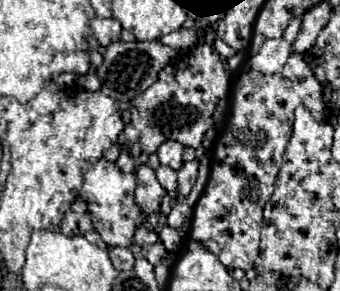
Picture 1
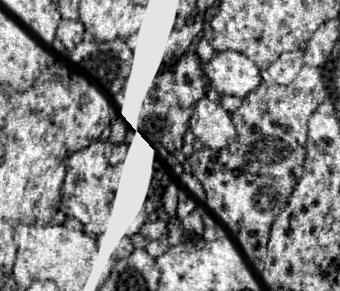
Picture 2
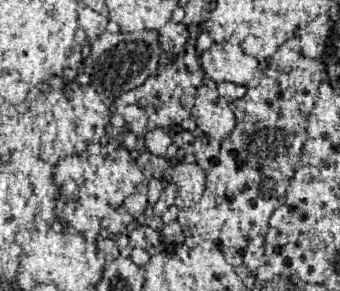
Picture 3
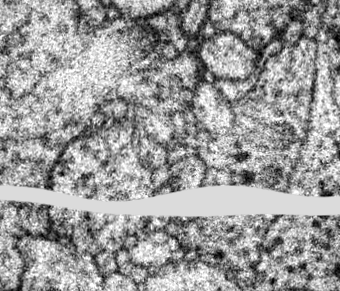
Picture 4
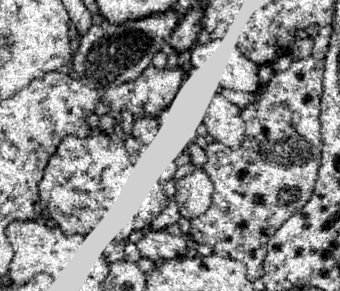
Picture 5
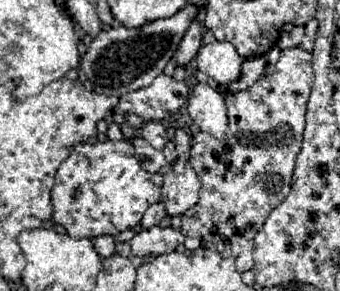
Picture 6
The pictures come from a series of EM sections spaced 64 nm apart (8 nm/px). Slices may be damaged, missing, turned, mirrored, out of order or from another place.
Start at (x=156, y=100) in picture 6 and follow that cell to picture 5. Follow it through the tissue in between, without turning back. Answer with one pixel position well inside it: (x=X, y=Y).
(x=157, y=89)

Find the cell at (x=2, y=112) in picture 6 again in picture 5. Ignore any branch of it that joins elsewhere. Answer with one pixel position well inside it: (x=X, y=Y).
(x=14, y=135)

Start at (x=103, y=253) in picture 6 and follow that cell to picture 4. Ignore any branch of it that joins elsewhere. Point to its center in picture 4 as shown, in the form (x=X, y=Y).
(x=107, y=263)

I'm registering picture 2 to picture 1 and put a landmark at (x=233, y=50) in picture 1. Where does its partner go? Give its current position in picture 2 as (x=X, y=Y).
(x=218, y=53)

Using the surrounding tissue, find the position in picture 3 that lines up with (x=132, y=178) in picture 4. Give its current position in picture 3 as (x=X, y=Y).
(x=132, y=183)

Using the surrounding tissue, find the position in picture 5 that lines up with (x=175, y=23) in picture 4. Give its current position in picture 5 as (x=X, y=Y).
(x=166, y=32)

